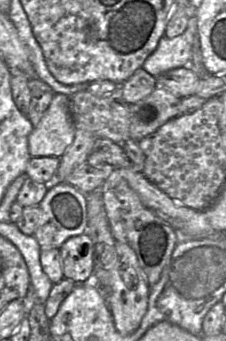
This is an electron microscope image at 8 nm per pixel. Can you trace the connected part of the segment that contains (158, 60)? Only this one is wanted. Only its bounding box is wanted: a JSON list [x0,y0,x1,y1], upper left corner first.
[143,19,197,77]

